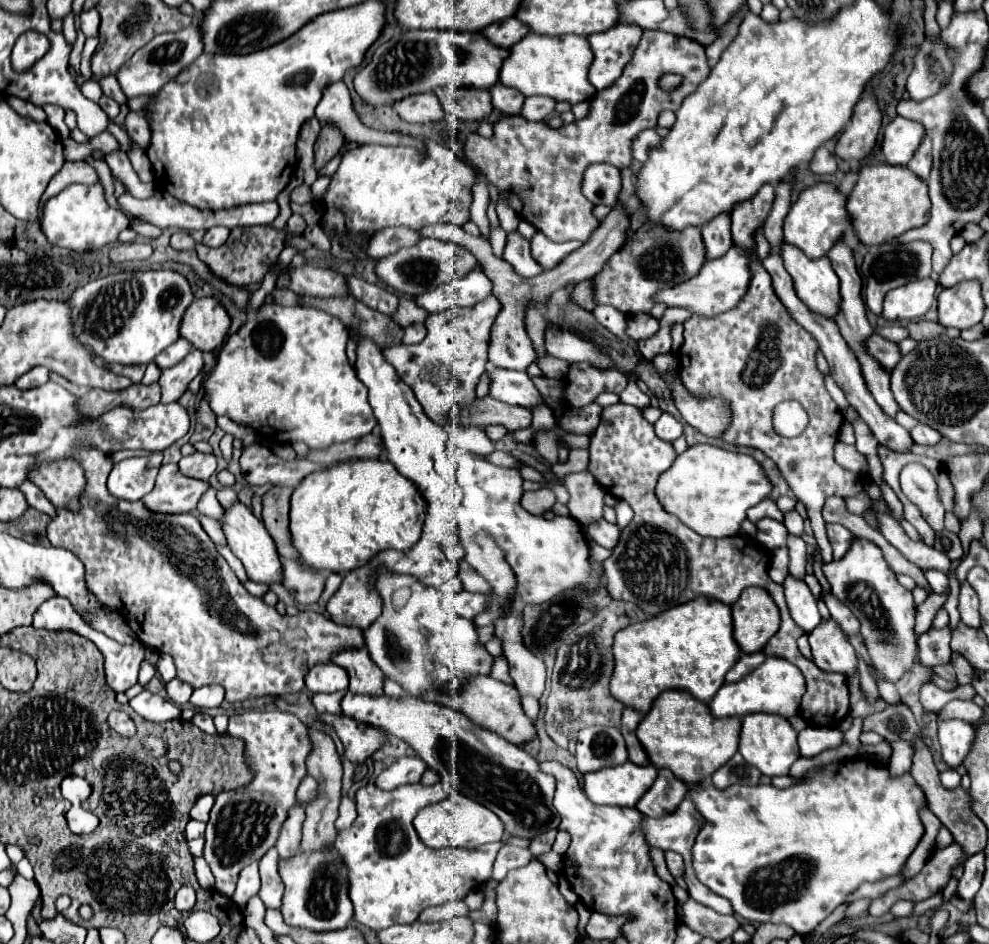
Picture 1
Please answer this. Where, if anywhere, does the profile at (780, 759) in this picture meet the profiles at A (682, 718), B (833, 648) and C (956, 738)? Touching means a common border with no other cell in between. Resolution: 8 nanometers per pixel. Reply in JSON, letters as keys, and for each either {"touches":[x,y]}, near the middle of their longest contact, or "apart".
{"A":{"touches":[739,734]},"B":"apart","C":"apart"}

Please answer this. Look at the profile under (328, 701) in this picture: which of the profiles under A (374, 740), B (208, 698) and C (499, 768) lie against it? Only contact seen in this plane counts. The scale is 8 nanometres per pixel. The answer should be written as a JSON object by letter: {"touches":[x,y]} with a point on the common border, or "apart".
{"A":{"touches":[331,714]},"B":"apart","C":{"touches":[340,704]}}

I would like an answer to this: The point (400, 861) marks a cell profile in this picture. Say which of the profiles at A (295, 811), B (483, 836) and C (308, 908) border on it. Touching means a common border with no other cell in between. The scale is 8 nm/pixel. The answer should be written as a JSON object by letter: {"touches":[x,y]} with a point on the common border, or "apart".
{"A":"apart","B":{"touches":[415,827]},"C":{"touches":[347,878]}}

